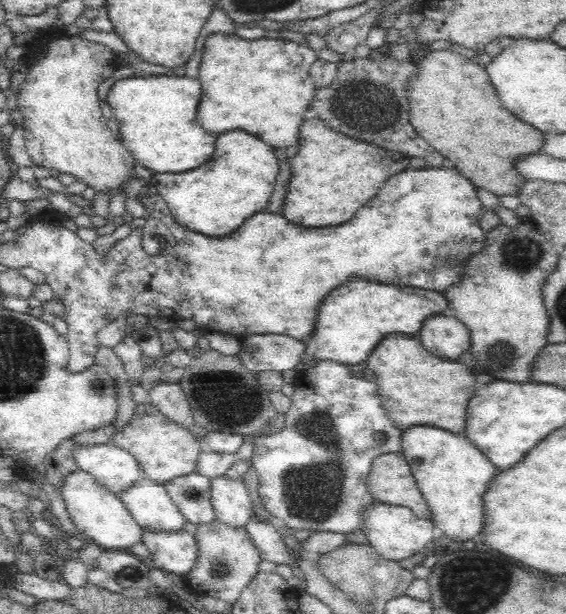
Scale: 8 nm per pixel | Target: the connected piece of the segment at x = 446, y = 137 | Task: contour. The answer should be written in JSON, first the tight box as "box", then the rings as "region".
{"box":[409,49,546,196],"region":[[[450,49],[435,50],[424,59],[415,61],[418,75],[410,83],[409,104],[410,123],[422,138],[434,149],[438,150],[447,163],[454,165],[478,189],[484,189],[496,195],[520,196],[522,189],[530,179],[527,179],[517,167],[523,158],[536,155],[543,151],[546,137],[544,132],[530,125],[514,112],[502,105],[496,86],[490,80],[485,68],[476,60],[464,58],[458,52]]]}

